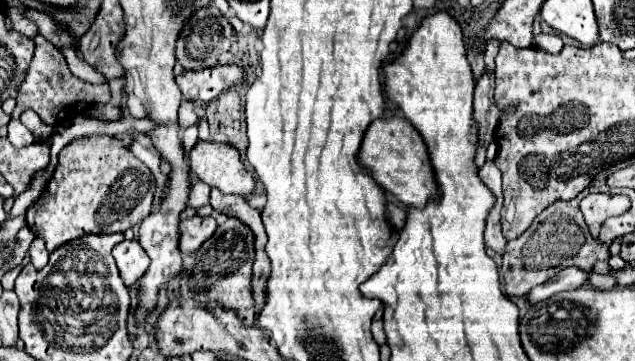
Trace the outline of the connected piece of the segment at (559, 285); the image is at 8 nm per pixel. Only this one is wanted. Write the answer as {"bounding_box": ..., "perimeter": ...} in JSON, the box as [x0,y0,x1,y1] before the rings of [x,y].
{"bounding_box":[526,268,586,304],"perimeter":[[[568,268],[564,272],[558,272],[554,278],[550,278],[548,282],[532,288],[526,296],[528,304],[538,304],[542,300],[548,300],[550,296],[562,292],[562,290],[572,290],[572,288],[580,288],[586,282],[586,272],[576,270],[576,268]]]}

